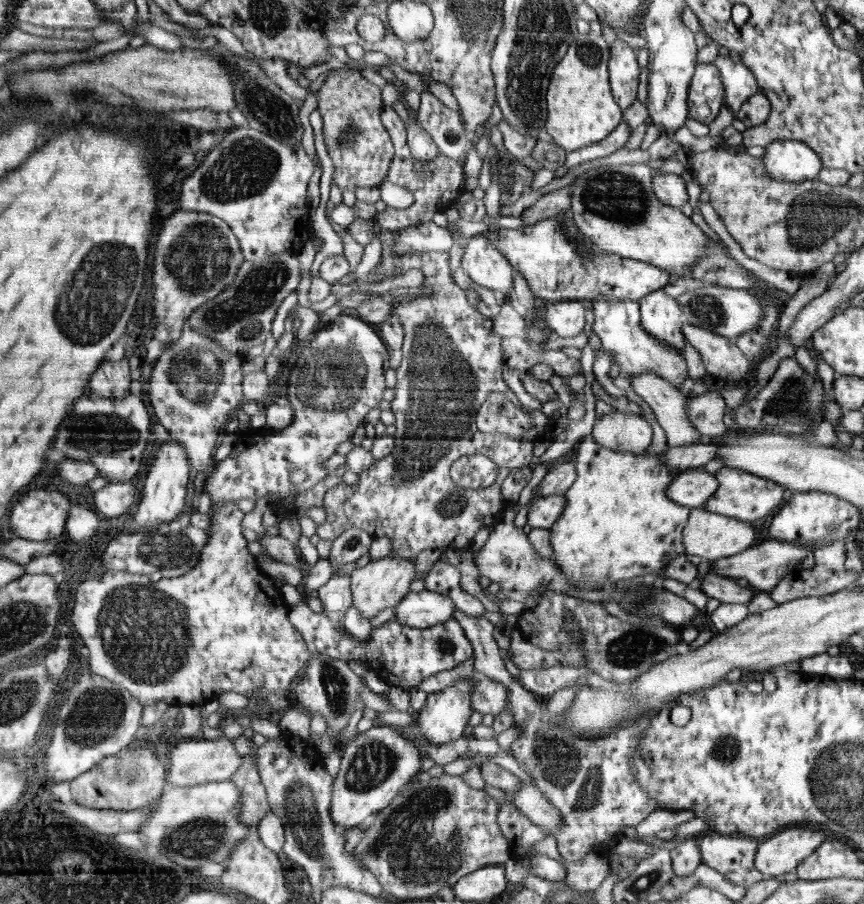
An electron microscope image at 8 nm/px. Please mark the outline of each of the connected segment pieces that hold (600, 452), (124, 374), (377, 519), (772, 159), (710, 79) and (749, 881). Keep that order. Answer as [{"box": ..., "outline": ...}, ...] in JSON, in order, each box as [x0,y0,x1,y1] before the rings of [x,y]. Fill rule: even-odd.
[{"box":[549,434,691,590],"outline":[[[591,434],[578,442],[575,451],[577,480],[563,495],[567,507],[560,514],[559,521],[549,529],[552,533],[550,544],[554,551],[553,560],[572,586],[586,590],[598,590],[604,586],[610,588],[624,580],[659,573],[669,559],[686,552],[683,531],[690,520],[691,510],[666,496],[672,479],[666,464],[662,462],[663,453],[649,456],[647,450],[640,454],[612,450],[594,441]]]},{"box":[89,358,130,397],"outline":[[[126,358],[120,361],[106,361],[100,363],[100,369],[92,373],[89,386],[97,395],[108,397],[116,395],[121,397],[130,393],[130,371],[129,366],[122,364]]]},{"box":[316,252,553,561],"outline":[[[440,252],[440,258],[424,258],[420,265],[424,274],[425,290],[420,298],[412,301],[394,301],[394,317],[404,328],[403,345],[400,350],[402,360],[396,369],[397,382],[394,387],[394,399],[390,410],[395,417],[396,432],[392,436],[394,449],[380,460],[374,461],[366,472],[360,471],[355,483],[339,483],[330,488],[324,496],[326,521],[316,528],[316,534],[322,540],[334,541],[350,528],[364,530],[375,538],[386,536],[392,542],[392,557],[404,561],[416,561],[420,552],[432,549],[463,550],[474,542],[474,536],[480,528],[492,530],[501,518],[498,511],[503,508],[501,484],[514,468],[532,466],[535,456],[529,445],[535,440],[545,438],[553,424],[551,417],[545,416],[540,409],[527,411],[532,418],[532,428],[522,438],[512,438],[500,432],[482,432],[476,427],[476,418],[480,406],[491,392],[501,392],[510,402],[518,404],[516,394],[502,379],[504,366],[503,351],[500,342],[503,339],[492,331],[493,319],[486,319],[475,306],[470,304],[467,294],[456,282],[456,274],[452,274],[452,266],[448,265],[448,252]],[[484,454],[492,458],[498,466],[496,481],[488,488],[461,489],[450,476],[450,466],[460,456]]]},{"box":[763,141,823,182],"outline":[[[775,141],[765,146],[763,167],[780,182],[804,182],[818,177],[823,168],[820,156],[804,143]]]},{"box":[687,63,725,124],"outline":[[[712,63],[706,65],[698,64],[698,69],[696,69],[696,74],[692,78],[688,94],[690,94],[690,99],[687,101],[689,116],[700,122],[704,122],[704,124],[710,124],[716,118],[716,116],[718,116],[718,112],[720,111],[722,104],[725,103],[724,86],[722,84],[722,76],[720,76],[718,68],[713,66]],[[702,104],[708,104],[708,106],[710,106],[710,115],[705,119],[700,120],[698,118],[696,108],[698,108],[698,106],[702,106]]]},{"box":[698,832,764,888],"outline":[[[713,832],[698,840],[701,862],[720,871],[730,882],[750,888],[764,879],[754,864],[760,840]]]}]

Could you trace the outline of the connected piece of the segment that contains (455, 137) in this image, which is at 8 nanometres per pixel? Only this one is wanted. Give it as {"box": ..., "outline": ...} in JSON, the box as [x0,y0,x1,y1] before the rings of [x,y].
{"box":[414,91,472,190],"outline":[[[429,91],[418,93],[420,94],[421,103],[414,113],[417,123],[433,139],[442,155],[460,162],[464,175],[464,185],[468,190],[465,159],[471,148],[472,136],[466,134],[458,111],[448,108]]]}

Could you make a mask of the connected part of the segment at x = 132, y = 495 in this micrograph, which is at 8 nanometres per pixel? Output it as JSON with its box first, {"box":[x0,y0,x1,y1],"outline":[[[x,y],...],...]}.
{"box":[94,482,136,518],"outline":[[[130,482],[108,483],[95,493],[94,506],[106,518],[116,518],[124,514],[136,500],[136,492]]]}

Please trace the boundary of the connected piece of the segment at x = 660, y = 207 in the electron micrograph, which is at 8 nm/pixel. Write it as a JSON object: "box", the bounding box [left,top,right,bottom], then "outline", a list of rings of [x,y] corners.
{"box":[570,164,708,277],"outline":[[[645,164],[602,167],[578,175],[570,189],[570,215],[577,228],[594,244],[596,251],[614,254],[620,258],[648,263],[666,269],[671,276],[691,277],[696,259],[708,255],[708,236],[680,208],[668,206],[658,200],[652,186],[654,172]]]}

